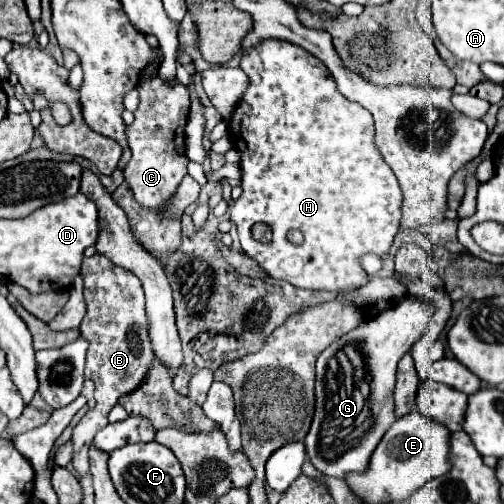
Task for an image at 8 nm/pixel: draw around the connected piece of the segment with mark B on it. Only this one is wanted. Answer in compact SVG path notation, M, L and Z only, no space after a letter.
M94 255L82 261L82 279L84 279L84 301L86 315L80 325L80 333L90 341L90 353L86 355L86 379L96 383L94 399L96 407L90 409L80 423L72 429L72 465L80 475L88 471L88 449L92 445L94 435L108 425L108 413L118 403L120 397L136 391L154 361L150 337L148 337L148 317L144 309L144 291L140 279L122 267L110 265L106 257Z

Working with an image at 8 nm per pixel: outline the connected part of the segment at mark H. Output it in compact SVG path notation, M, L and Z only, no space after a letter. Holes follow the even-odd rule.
M266 39L260 41L258 45L254 45L252 49L242 53L242 61L240 61L240 69L248 75L250 83L246 87L246 91L242 93L230 121L228 121L228 135L232 145L236 145L236 149L240 151L240 169L242 169L242 195L238 201L234 201L228 209L230 213L230 221L236 225L238 229L238 237L240 237L240 245L242 251L256 259L258 265L262 265L262 269L274 277L274 279L284 279L296 287L302 289L324 289L324 291L340 291L340 289L356 289L368 283L368 273L360 267L358 259L364 253L376 253L376 255L386 255L390 251L390 245L394 241L394 235L398 231L398 217L400 217L400 205L402 205L402 193L398 189L398 183L394 181L394 173L390 173L390 167L386 163L382 163L382 157L378 157L378 151L374 149L374 121L370 117L370 113L358 105L348 101L346 97L342 97L340 93L336 93L336 85L334 79L330 77L330 71L326 69L326 65L316 59L312 53L308 53L306 49L298 47L298 45L290 45L290 41L280 41L280 39ZM254 223L266 223L272 229L272 243L260 243L252 237L252 225ZM290 229L298 229L304 235L304 243L302 245L292 245L286 239L286 233Z

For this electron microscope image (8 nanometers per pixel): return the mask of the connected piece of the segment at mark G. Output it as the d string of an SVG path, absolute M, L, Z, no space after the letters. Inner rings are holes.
M404 299L394 309L382 313L382 317L374 321L364 321L358 329L352 329L346 337L340 337L330 345L316 361L316 411L312 427L304 439L306 455L310 463L324 475L344 479L346 473L364 473L368 469L370 457L384 437L386 429L394 423L394 383L396 383L396 365L398 361L412 349L412 345L422 337L422 333L428 327L428 321L432 319L430 309L420 299ZM352 345L364 365L352 365L352 361L346 357L344 349Z

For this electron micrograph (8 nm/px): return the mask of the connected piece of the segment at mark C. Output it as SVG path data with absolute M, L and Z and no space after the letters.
M160 77L142 81L138 85L140 105L134 111L134 123L126 127L126 141L132 151L132 159L124 169L124 179L146 209L162 207L178 189L186 175L186 151L184 151L184 127L190 111L190 91L178 79L172 83Z

